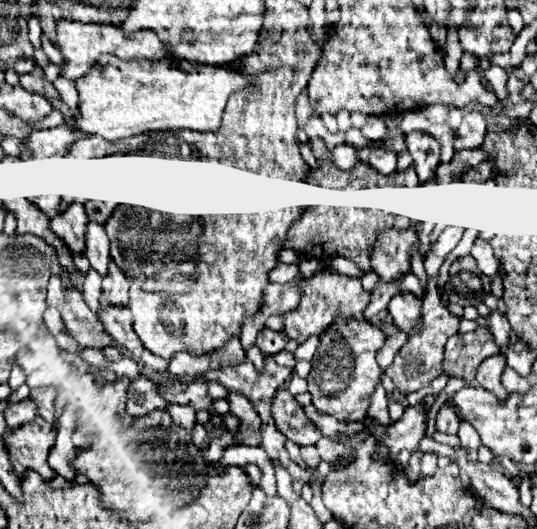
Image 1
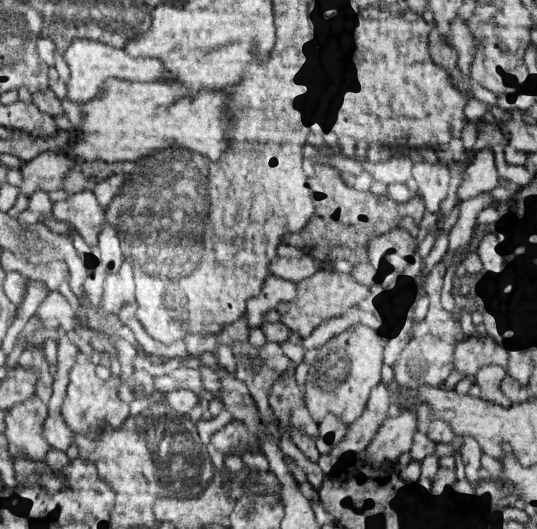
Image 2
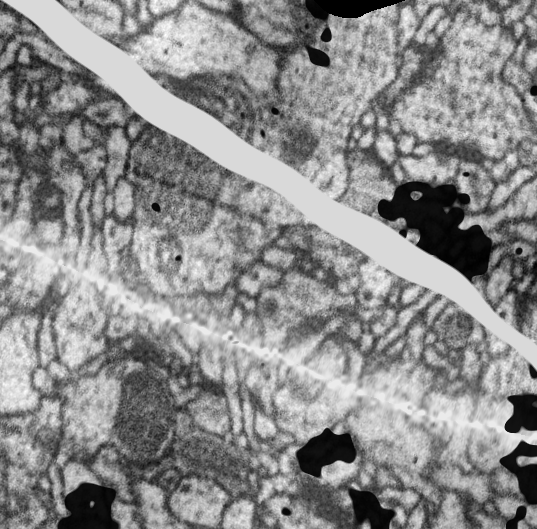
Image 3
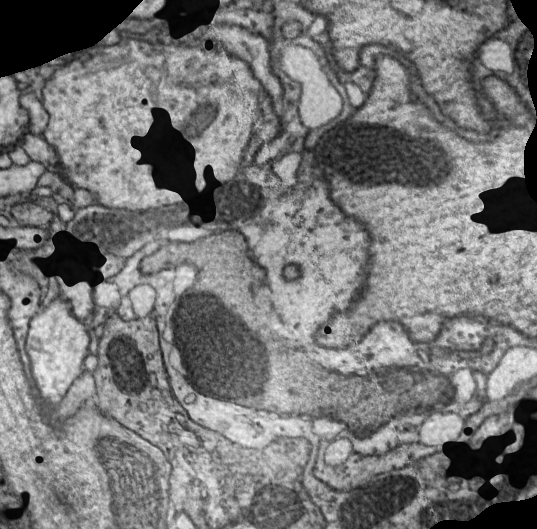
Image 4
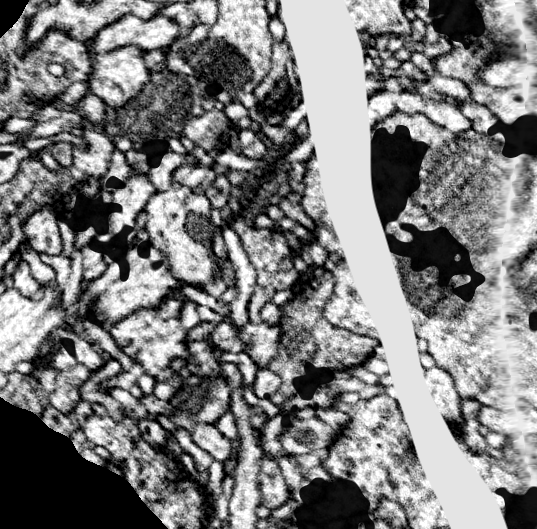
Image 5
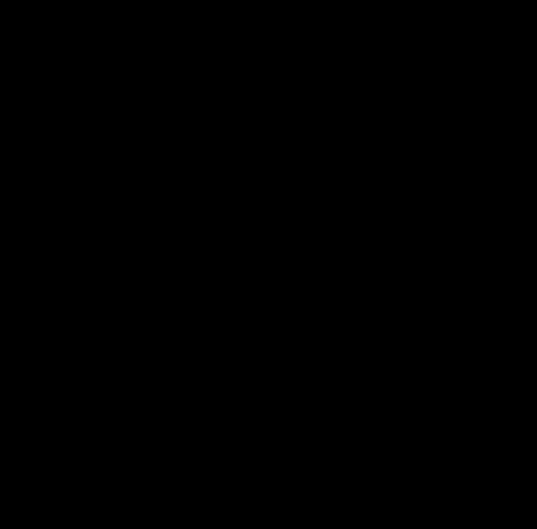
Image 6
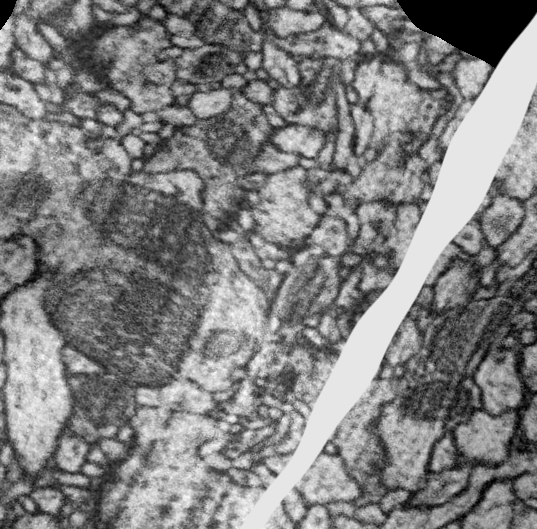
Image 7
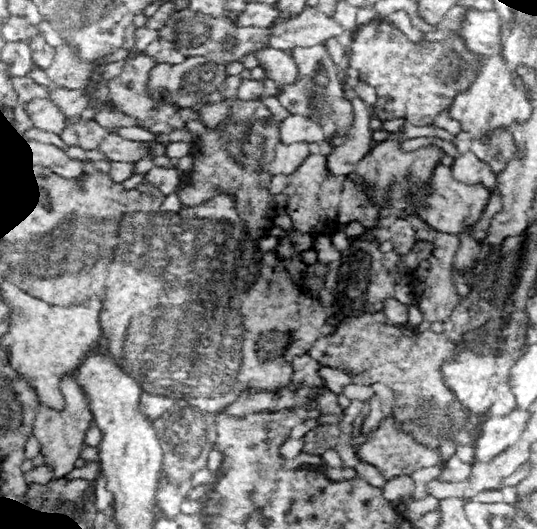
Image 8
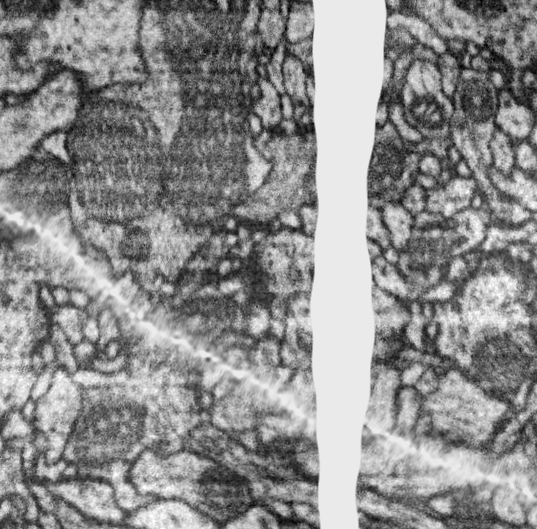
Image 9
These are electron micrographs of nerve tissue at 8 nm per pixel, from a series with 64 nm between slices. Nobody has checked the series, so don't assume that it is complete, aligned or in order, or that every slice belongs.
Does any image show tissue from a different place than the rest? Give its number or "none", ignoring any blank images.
4

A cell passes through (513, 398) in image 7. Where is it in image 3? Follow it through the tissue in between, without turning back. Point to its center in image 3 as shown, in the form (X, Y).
(198, 500)

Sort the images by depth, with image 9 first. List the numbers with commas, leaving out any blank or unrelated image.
9, 8, 7, 5, 3, 2, 1

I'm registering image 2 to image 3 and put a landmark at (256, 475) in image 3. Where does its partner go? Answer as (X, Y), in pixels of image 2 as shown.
(305, 486)

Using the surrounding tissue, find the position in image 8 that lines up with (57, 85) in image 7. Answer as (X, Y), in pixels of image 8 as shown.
(73, 134)

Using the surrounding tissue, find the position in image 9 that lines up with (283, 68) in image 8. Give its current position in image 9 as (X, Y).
(460, 199)

